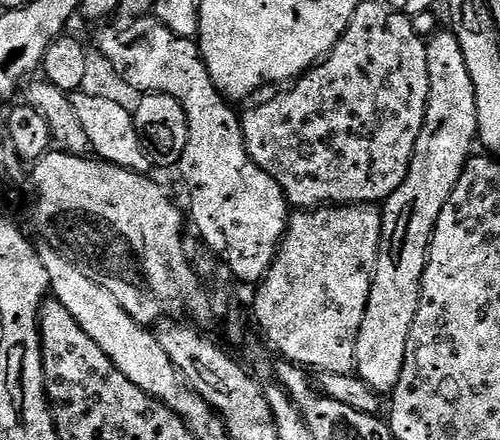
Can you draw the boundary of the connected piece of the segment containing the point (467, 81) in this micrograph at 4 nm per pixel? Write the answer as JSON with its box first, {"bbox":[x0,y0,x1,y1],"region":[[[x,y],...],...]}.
{"bbox":[354,28,479,396],"region":[[[446,28],[428,38],[426,55],[430,87],[424,128],[420,128],[414,159],[410,162],[404,184],[400,184],[400,188],[396,188],[393,196],[386,199],[381,207],[382,239],[374,269],[374,283],[360,332],[356,336],[354,365],[357,377],[368,383],[379,396],[393,392],[400,380],[408,352],[408,336],[420,304],[422,277],[426,261],[430,258],[430,241],[436,220],[440,220],[440,212],[444,204],[448,204],[448,196],[452,196],[456,180],[460,180],[472,157],[470,149],[474,142],[476,146],[479,141],[476,88],[472,72],[468,72],[468,60],[464,60],[464,48],[460,48],[460,40],[453,29]]]}

